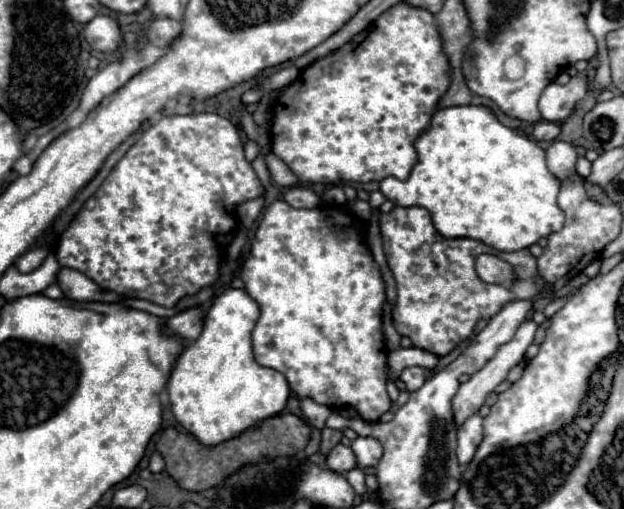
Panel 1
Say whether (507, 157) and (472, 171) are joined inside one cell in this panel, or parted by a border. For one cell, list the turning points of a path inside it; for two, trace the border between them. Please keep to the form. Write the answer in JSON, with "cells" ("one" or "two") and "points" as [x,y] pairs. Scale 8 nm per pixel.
{"cells":"one","points":[[490,163]]}

